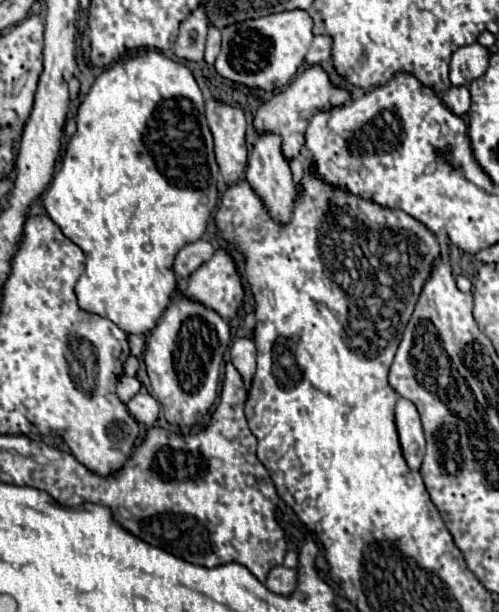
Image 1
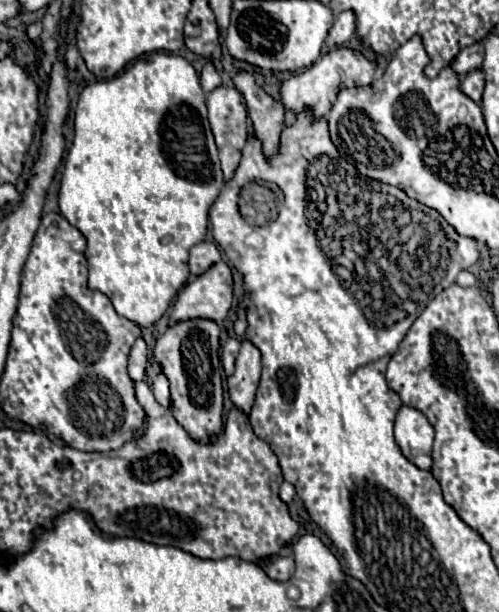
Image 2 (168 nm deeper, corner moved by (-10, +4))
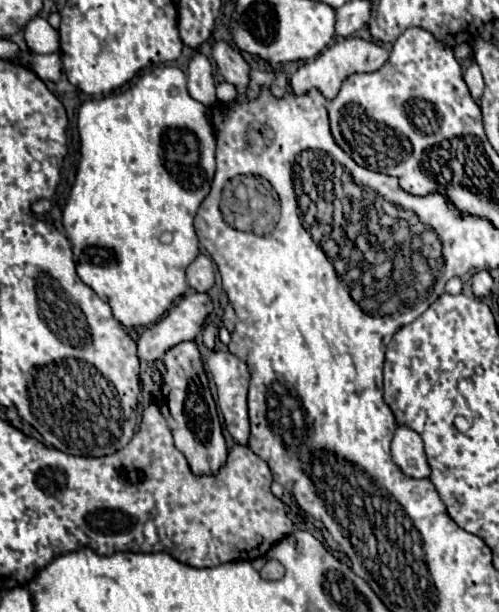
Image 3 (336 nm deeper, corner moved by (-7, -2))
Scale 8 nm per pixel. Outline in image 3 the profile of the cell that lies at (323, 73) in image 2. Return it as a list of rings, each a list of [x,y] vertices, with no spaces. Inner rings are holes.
[[[345,38],[343,42],[337,42],[335,46],[327,48],[321,56],[315,58],[315,62],[305,62],[291,76],[289,84],[291,84],[291,90],[295,96],[307,94],[309,90],[319,90],[321,94],[325,94],[327,100],[333,100],[339,94],[339,88],[347,76],[361,74],[361,72],[377,72],[387,62],[387,58],[389,58],[389,54],[373,42],[365,42],[361,38]]]

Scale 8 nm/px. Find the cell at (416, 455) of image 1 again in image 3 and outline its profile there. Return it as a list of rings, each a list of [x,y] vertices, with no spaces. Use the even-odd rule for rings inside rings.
[[[397,426],[395,436],[391,440],[391,454],[393,454],[393,462],[407,476],[429,478],[431,470],[429,470],[427,456],[423,450],[423,440],[415,430],[407,426]]]

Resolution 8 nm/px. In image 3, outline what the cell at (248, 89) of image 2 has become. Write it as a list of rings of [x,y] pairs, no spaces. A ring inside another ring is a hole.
[[[225,42],[213,44],[213,58],[217,60],[219,72],[225,78],[225,82],[233,84],[237,88],[239,96],[249,96],[249,64],[243,60],[243,56],[231,48]]]

